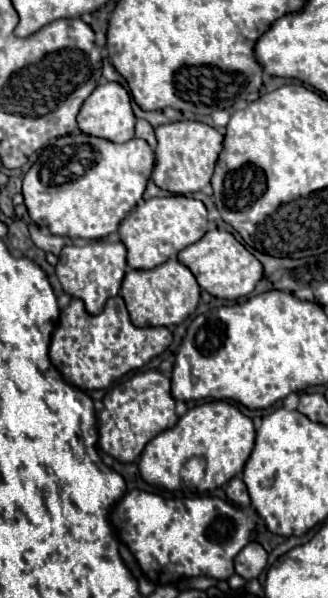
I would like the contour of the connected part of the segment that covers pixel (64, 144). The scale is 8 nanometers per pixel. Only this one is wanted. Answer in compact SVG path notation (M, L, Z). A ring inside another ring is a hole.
M80 130L50 140L24 176L22 194L30 218L56 236L106 238L142 200L148 178L156 166L154 150L146 140L132 138L124 144L90 136Z

